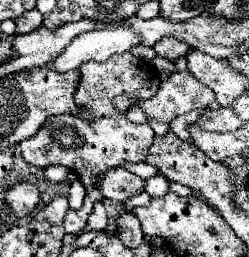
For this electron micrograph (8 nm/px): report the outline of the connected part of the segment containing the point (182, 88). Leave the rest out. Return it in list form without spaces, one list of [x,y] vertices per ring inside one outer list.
[[[175,72],[175,74],[171,74],[165,82],[161,82],[159,92],[157,92],[151,100],[131,99],[127,96],[117,96],[117,98],[113,98],[113,104],[121,113],[126,113],[130,108],[139,106],[139,108],[145,112],[147,124],[153,128],[153,132],[155,132],[157,136],[163,136],[163,134],[169,130],[169,122],[171,122],[175,116],[187,114],[187,112],[197,110],[197,108],[205,108],[205,106],[211,104],[213,100],[215,100],[213,90],[207,88],[205,84],[201,84],[199,80],[195,80],[191,72]]]

